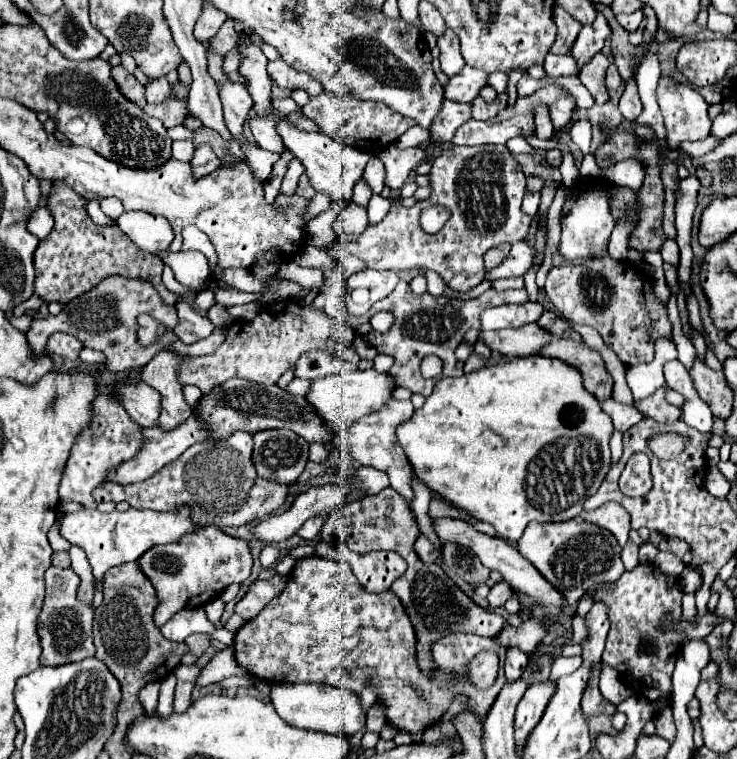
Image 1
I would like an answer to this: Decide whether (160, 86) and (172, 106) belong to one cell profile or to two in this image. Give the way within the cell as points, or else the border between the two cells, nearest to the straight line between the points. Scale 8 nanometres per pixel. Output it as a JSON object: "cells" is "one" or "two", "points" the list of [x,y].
{"cells":"two","points":[[146,102],[157,104],[161,101],[164,101],[167,97],[169,97],[172,87]]}

